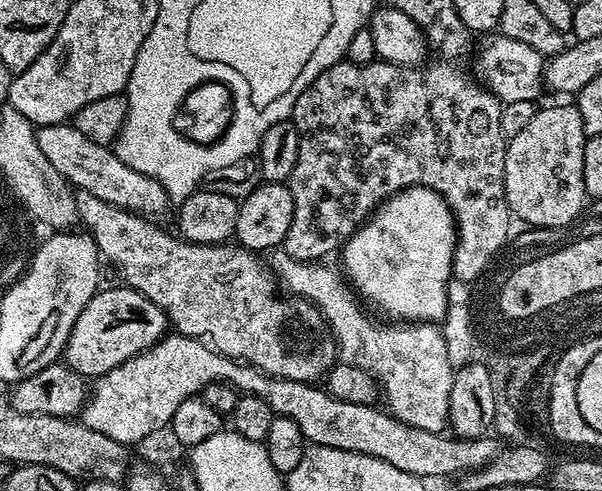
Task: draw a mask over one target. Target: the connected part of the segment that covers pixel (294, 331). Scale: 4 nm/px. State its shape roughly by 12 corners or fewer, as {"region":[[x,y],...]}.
{"region":[[75,191],[96,251],[179,335],[294,382],[324,315],[257,253]]}

